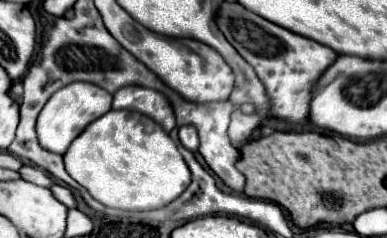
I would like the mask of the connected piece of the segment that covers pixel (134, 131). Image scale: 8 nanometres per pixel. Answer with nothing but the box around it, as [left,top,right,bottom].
[63,111,191,211]

